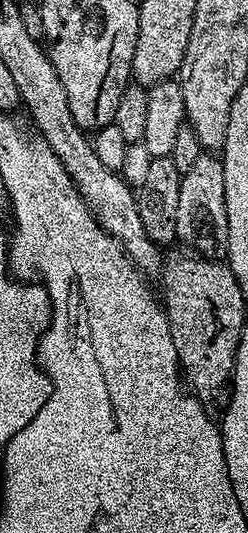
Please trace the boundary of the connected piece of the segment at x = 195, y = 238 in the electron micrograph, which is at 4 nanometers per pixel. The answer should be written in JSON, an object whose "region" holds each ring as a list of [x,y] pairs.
{"region":[[[200,155],[197,163],[189,167],[189,171],[182,174],[179,179],[181,199],[177,199],[177,231],[176,238],[187,245],[192,245],[192,250],[203,255],[215,255],[224,248],[227,240],[227,212],[225,211],[225,171],[222,160],[215,155]]]}

